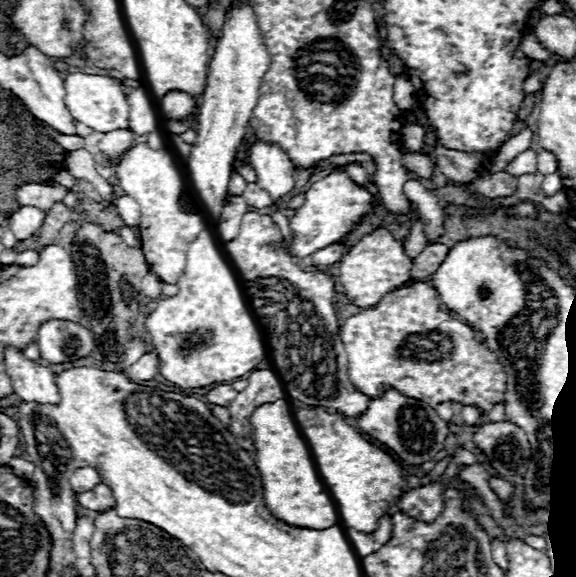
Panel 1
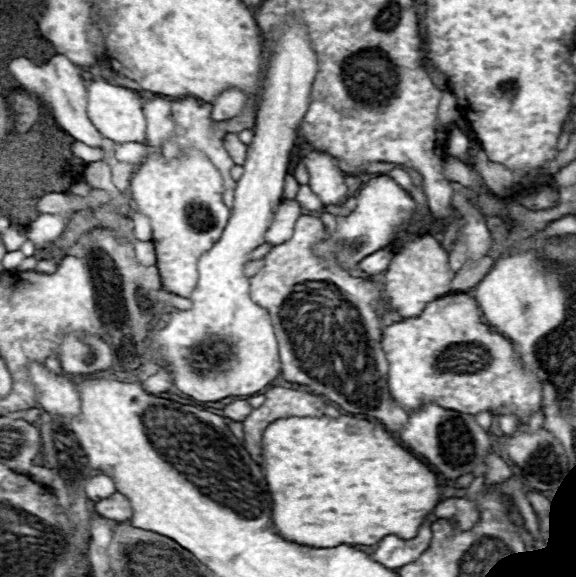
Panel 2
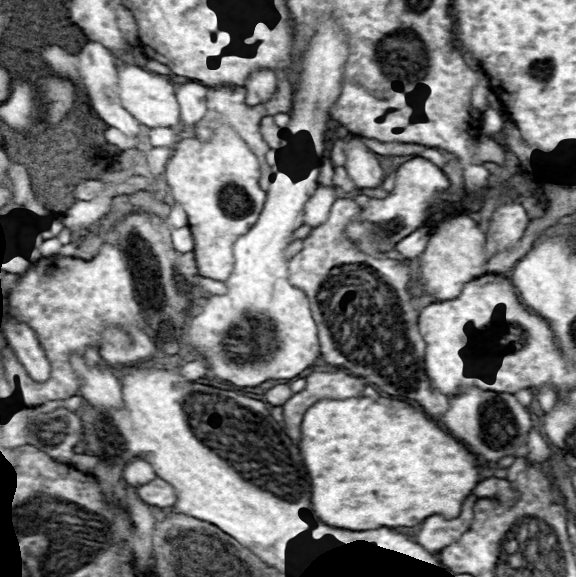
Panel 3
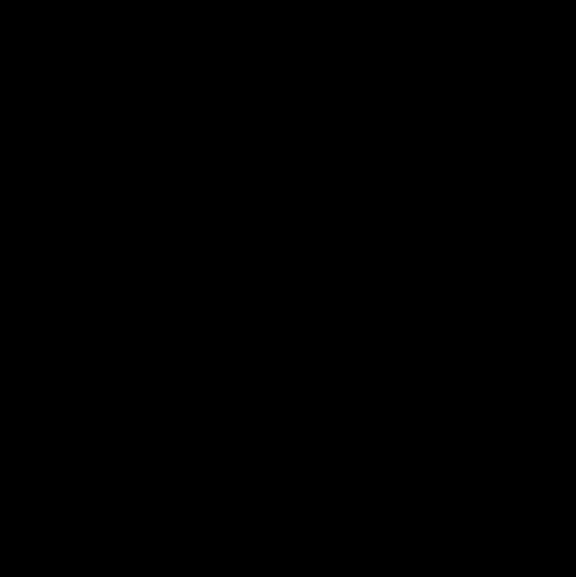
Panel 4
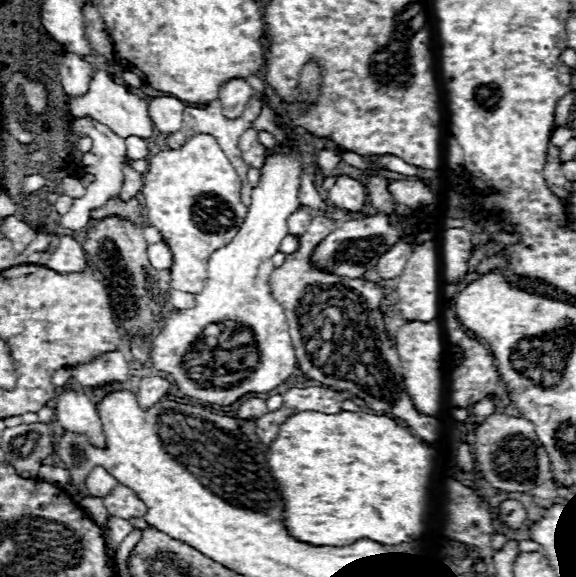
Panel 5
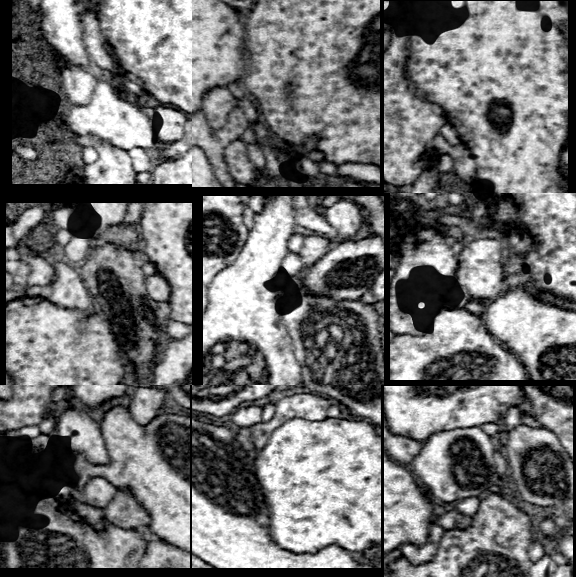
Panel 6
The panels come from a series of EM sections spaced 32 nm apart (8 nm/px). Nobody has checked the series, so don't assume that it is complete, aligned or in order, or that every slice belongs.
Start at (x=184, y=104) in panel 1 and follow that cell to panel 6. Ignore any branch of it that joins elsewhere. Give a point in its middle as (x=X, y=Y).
(x=217, y=104)

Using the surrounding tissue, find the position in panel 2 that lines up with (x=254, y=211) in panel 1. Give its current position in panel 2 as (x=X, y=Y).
(x=307, y=214)

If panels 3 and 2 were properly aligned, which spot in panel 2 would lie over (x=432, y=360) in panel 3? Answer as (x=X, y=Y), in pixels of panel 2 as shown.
(x=393, y=379)

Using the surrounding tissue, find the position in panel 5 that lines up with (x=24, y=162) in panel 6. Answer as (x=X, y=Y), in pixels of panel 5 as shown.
(x=18, y=148)

